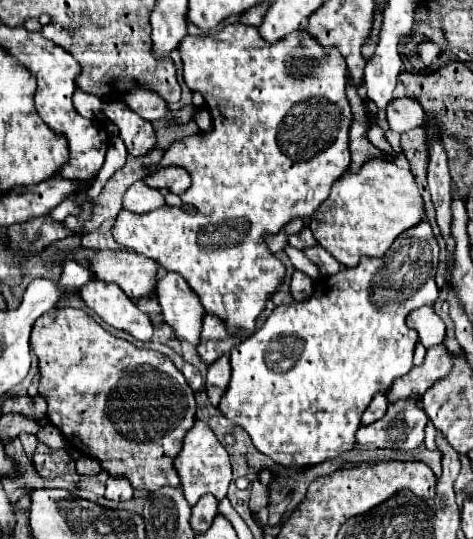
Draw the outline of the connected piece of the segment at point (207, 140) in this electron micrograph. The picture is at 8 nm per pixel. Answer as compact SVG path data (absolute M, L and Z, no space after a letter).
M230 24L230 26L224 26L220 32L214 32L214 34L208 34L208 36L184 36L180 40L180 58L182 58L182 66L184 66L184 82L188 84L188 88L192 92L200 92L208 104L208 110L212 114L212 120L214 120L214 128L207 133L195 134L188 136L188 138L182 138L178 142L174 142L170 146L170 150L164 152L162 156L162 162L148 168L148 174L153 174L159 169L168 166L182 166L188 170L188 174L192 176L192 186L188 188L188 192L184 192L180 198L184 204L188 206L194 206L196 208L196 214L186 214L184 210L180 208L168 208L168 206L162 206L154 212L148 212L148 214L132 214L128 210L120 210L118 218L116 218L116 224L112 228L112 234L114 234L114 240L150 260L154 260L156 264L160 264L164 270L172 270L172 272L178 272L186 282L188 286L192 288L192 292L196 292L196 296L200 298L200 304L204 308L204 314L212 314L212 316L218 316L226 328L230 330L230 336L242 336L242 338L248 338L250 334L256 332L256 318L264 312L270 296L274 296L280 288L280 284L284 282L284 274L286 274L286 268L284 264L268 250L268 246L264 244L264 236L266 234L278 234L280 228L290 222L292 218L310 218L312 212L328 198L330 194L330 188L334 184L334 180L338 180L350 166L350 150L348 150L348 130L350 130L350 124L352 124L352 112L350 112L350 102L346 98L346 64L342 62L342 56L338 54L338 50L334 48L334 52L326 54L316 40L312 40L310 36L306 36L304 30L298 30L294 32L292 36L286 36L284 40L276 42L276 44L268 44L268 42L262 42L262 38L258 36L258 28L254 26L244 26L244 24Z

